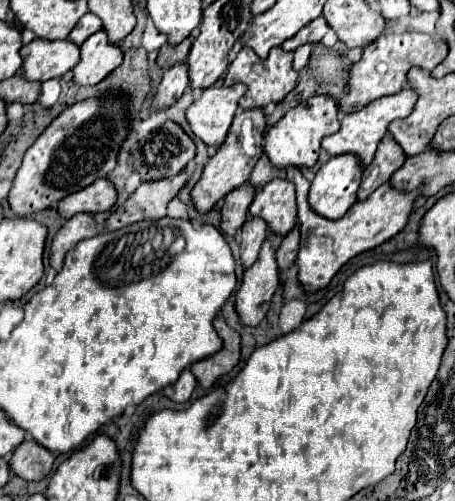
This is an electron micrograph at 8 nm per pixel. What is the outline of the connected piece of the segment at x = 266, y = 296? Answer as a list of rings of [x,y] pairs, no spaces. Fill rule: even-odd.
[[[267,238],[261,246],[257,262],[243,274],[243,284],[237,290],[237,312],[243,324],[259,324],[269,310],[275,290],[279,288],[275,250],[277,248]]]

